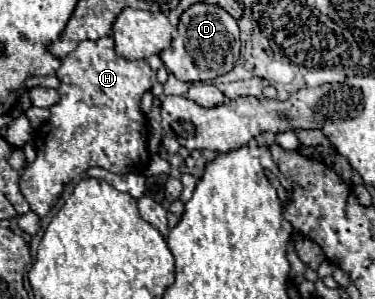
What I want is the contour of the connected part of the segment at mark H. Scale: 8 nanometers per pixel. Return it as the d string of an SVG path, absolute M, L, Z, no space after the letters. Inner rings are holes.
M103 36L95 42L91 40L79 42L77 48L69 52L65 60L61 60L57 78L61 80L59 102L49 108L51 118L39 130L35 130L37 158L35 162L25 166L19 180L21 194L27 198L31 210L41 218L59 200L63 186L71 182L75 176L83 174L87 168L101 166L115 174L125 174L129 170L135 170L135 174L143 174L151 158L147 150L147 138L149 138L147 120L145 114L139 110L139 100L143 92L147 92L155 82L155 72L151 70L147 60L121 58L113 48L113 40L109 36Z

